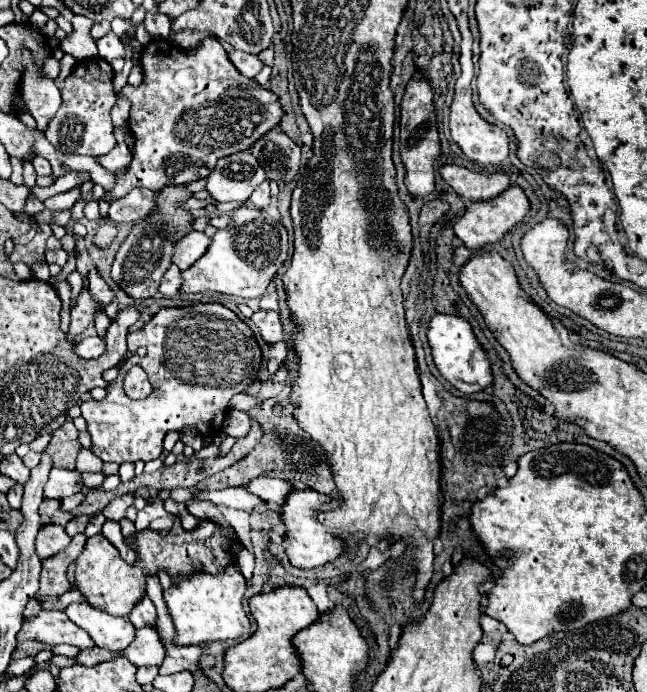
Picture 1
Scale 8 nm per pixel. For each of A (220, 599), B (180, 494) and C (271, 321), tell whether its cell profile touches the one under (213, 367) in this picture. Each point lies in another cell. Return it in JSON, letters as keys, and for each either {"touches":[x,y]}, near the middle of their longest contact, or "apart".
{"A":"apart","B":"apart","C":{"touches":[252,329]}}

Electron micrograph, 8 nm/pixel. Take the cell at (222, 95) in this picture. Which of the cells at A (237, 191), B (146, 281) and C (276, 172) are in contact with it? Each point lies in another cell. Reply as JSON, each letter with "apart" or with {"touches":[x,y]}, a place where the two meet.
{"A":{"touches":[225,156]},"B":{"touches":[171,184]},"C":{"touches":[263,136]}}

